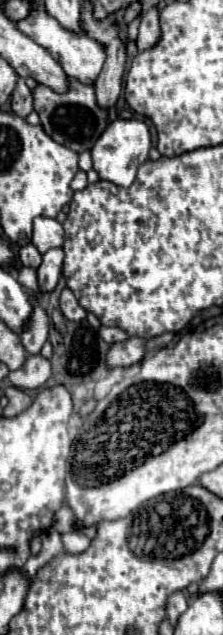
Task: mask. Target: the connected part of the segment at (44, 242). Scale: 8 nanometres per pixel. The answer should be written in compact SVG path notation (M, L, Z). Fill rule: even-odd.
M36 217L34 219L32 245L40 253L46 253L52 247L60 247L62 241L64 241L64 229L56 219L50 219L50 217Z

